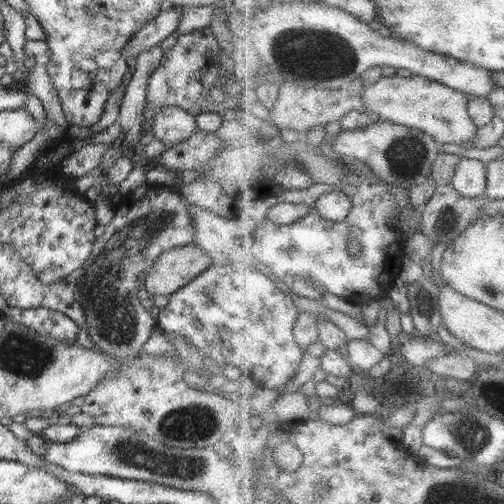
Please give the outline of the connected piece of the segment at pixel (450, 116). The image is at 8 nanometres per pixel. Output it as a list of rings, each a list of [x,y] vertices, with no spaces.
[[[417,73],[410,78],[398,74],[382,76],[374,84],[365,85],[364,100],[366,106],[382,118],[422,129],[445,145],[474,141],[480,130],[469,111],[471,99],[468,93]]]

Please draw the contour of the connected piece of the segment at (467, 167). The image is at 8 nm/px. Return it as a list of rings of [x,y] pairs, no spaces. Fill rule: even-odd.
[[[464,158],[459,165],[453,185],[466,198],[486,197],[489,188],[489,166],[482,160]]]

